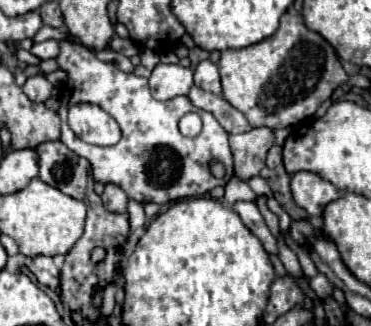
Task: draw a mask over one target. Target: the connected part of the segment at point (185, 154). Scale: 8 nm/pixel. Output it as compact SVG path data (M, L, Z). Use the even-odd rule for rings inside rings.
M61 42L61 52L57 56L59 68L63 68L69 78L61 86L61 142L71 148L75 154L87 158L93 168L93 178L97 182L115 182L125 190L125 194L141 204L155 202L167 204L171 200L203 196L215 186L225 186L233 178L233 156L227 142L227 132L215 120L211 112L195 108L187 96L171 98L167 102L159 102L151 96L147 78L139 78L135 74L121 72L115 64L107 64L97 60L97 56L81 46L71 42ZM91 102L99 104L107 114L111 114L121 126L121 142L117 146L101 148L85 144L75 136L75 132L67 126L67 110L71 104ZM197 112L203 120L203 130L195 138L185 138L177 124L183 114ZM217 158L225 164L227 174L223 180L215 180L207 168L207 162Z

